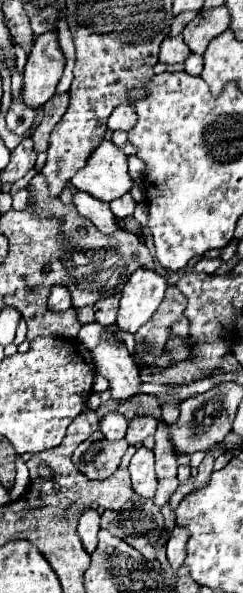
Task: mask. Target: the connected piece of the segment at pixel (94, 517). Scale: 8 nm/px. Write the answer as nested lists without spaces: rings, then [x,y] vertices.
[[[90,508],[80,516],[80,522],[78,522],[78,534],[80,534],[80,540],[88,554],[94,552],[94,548],[98,544],[98,538],[96,538],[98,530],[100,530],[100,514],[94,508]]]

